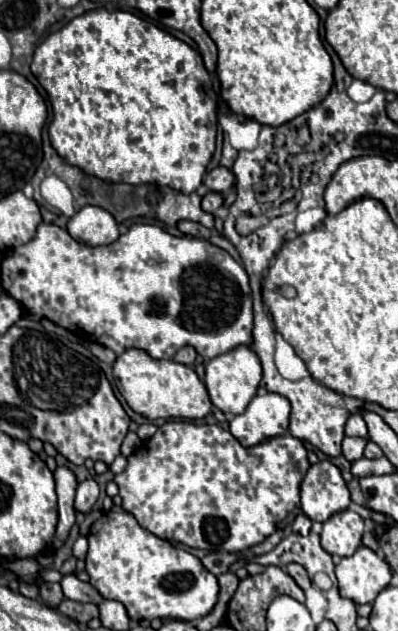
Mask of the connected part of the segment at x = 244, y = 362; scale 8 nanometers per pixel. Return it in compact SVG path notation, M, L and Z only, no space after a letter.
M239 345L223 355L217 355L205 365L205 385L209 391L209 397L217 409L223 413L243 413L249 405L249 401L255 397L259 383L263 377L263 367L259 365L259 357L255 357L255 351L247 345Z

